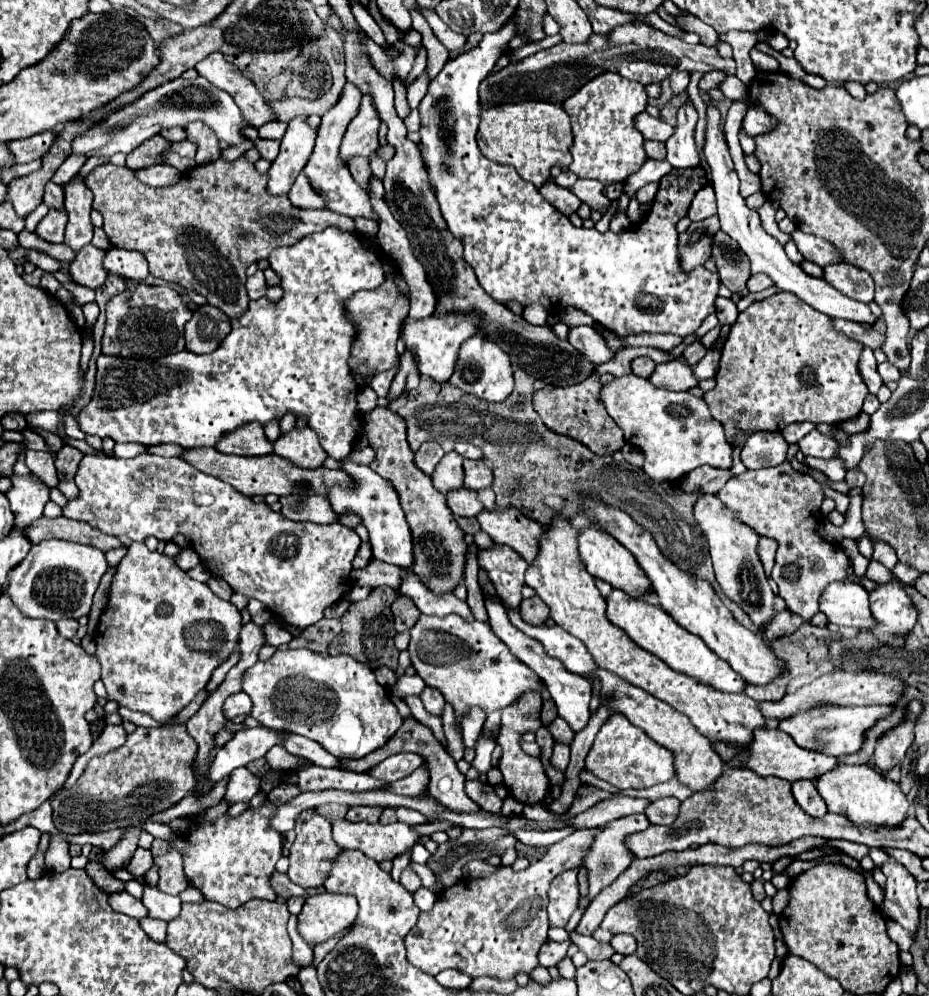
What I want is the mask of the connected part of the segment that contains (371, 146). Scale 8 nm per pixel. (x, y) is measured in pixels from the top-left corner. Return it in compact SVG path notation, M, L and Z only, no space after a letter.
M364 96L358 116L348 124L348 130L344 134L340 146L340 158L344 162L348 162L352 156L370 158L378 148L378 126L380 118L376 116L376 110L372 108L368 96Z

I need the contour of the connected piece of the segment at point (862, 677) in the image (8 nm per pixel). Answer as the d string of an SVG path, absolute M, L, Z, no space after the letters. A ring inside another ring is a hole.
M828 672L810 684L798 688L792 694L786 694L782 700L776 702L760 702L758 708L764 718L776 718L784 720L798 712L808 712L822 704L834 704L834 706L872 706L872 704L892 704L902 694L902 682L890 676L874 674L874 672Z

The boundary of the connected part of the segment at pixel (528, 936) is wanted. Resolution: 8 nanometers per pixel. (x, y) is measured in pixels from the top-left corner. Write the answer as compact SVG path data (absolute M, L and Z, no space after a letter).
M582 828L572 832L568 838L550 846L548 854L542 860L532 862L526 870L512 870L512 866L498 866L498 870L486 878L460 878L454 886L444 888L430 912L422 912L418 924L408 932L404 938L408 950L408 962L426 974L436 976L446 968L456 968L470 978L490 976L498 980L514 980L516 974L526 972L530 974L534 968L540 966L538 950L546 942L548 932L548 888L550 882L564 870L580 868L590 846L594 844L594 836L602 830L598 828Z

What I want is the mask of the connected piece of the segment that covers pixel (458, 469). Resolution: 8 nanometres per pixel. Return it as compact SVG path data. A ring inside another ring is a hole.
M448 452L436 470L432 472L432 482L434 486L442 492L448 494L452 490L464 488L464 468L462 468L462 456L458 452Z

